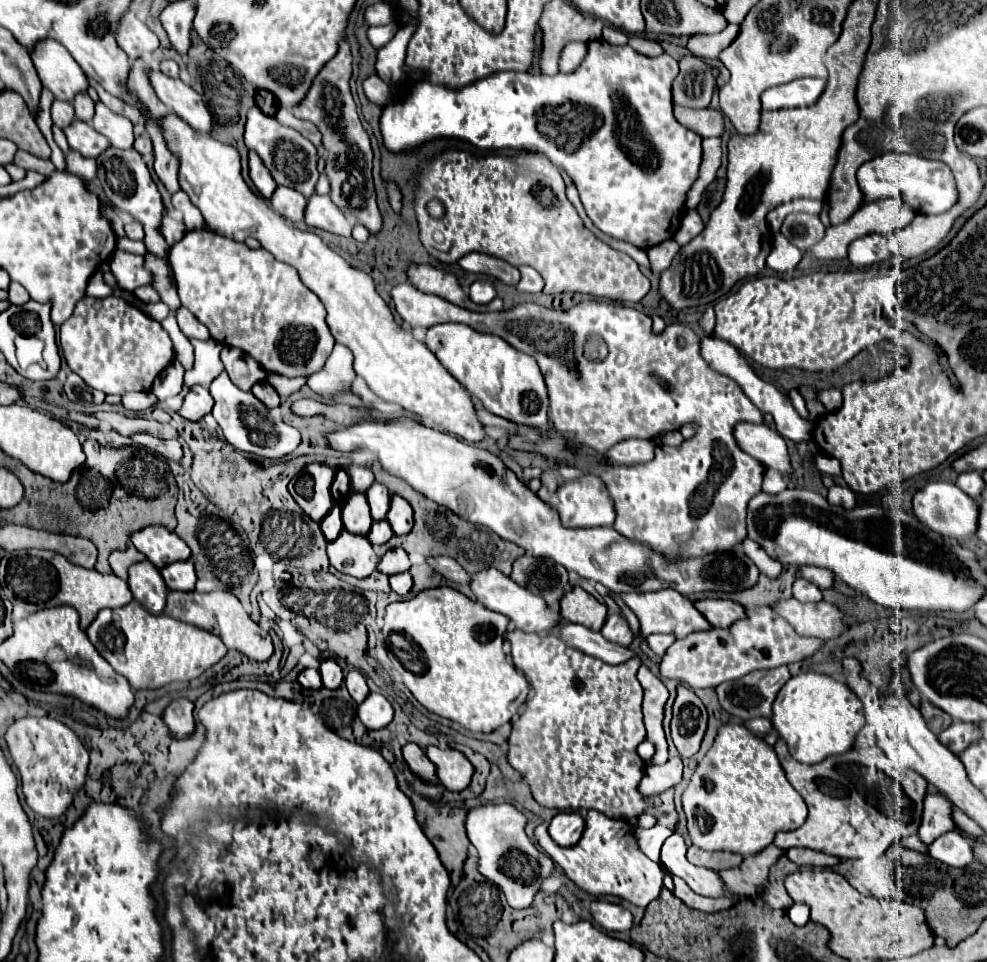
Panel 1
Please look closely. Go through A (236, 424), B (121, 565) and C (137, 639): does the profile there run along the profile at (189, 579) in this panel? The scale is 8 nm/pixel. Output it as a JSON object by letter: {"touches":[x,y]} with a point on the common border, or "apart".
{"A":"apart","B":"apart","C":"apart"}

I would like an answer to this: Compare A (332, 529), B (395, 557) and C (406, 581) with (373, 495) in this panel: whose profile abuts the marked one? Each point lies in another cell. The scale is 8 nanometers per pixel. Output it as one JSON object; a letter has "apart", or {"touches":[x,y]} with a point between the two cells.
{"A":"apart","B":"apart","C":"apart"}

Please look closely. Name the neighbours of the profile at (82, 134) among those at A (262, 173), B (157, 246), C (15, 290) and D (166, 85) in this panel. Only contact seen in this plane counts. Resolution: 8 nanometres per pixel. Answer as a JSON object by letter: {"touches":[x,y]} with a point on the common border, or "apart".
{"A":"apart","B":{"touches":[102,151]},"C":"apart","D":"apart"}

